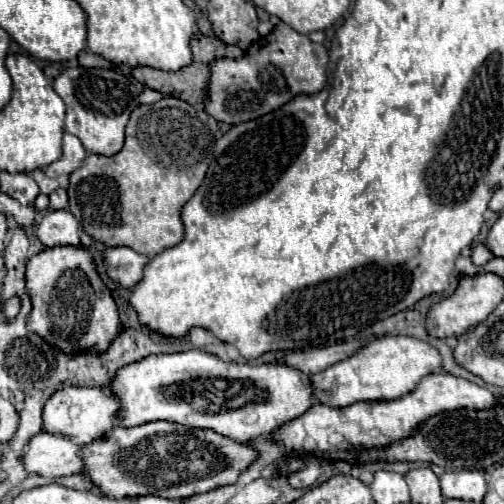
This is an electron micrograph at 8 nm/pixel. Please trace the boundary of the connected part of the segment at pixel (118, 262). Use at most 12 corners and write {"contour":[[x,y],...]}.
{"contour":[[129,247],[105,251],[111,279],[135,287],[149,259]]}

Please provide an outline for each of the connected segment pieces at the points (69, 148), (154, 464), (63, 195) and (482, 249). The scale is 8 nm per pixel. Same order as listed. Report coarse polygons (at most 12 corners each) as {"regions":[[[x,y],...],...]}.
{"regions":[[[63,135],[61,159],[43,169],[47,177],[73,173],[85,153],[75,135]],[[169,421],[81,447],[111,499],[187,499],[237,481],[257,453]],[[57,189],[49,195],[49,209],[67,209],[67,191]],[[485,245],[473,249],[473,263],[485,265],[493,255]]]}

